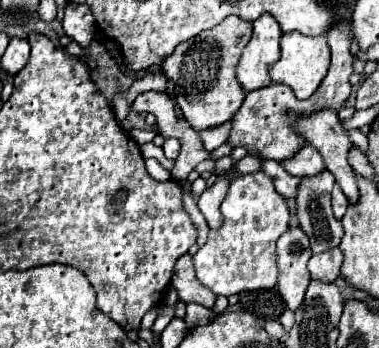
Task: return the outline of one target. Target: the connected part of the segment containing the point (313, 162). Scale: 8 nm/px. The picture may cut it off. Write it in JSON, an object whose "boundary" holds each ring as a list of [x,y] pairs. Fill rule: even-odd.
{"boundary":[[[304,145],[292,159],[282,161],[282,165],[288,173],[296,177],[314,177],[326,171],[326,163],[322,161],[322,155],[312,145]]]}

